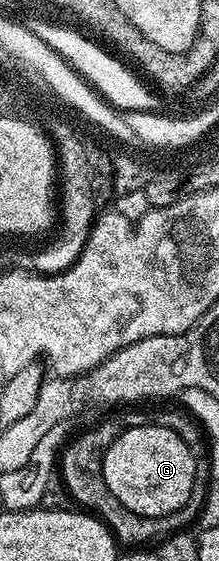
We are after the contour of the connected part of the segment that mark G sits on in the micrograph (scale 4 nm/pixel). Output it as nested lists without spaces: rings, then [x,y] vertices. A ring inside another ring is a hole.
[[[150,423],[125,429],[101,457],[101,477],[107,482],[109,492],[115,494],[127,510],[140,516],[166,516],[183,507],[191,496],[196,468],[197,458],[193,449],[183,442],[183,438],[179,438],[179,434],[175,434],[175,430]]]

